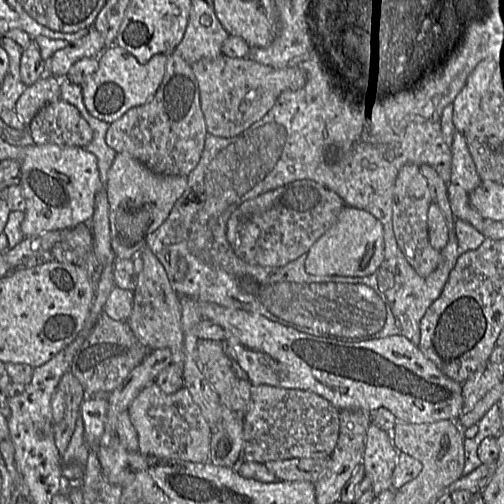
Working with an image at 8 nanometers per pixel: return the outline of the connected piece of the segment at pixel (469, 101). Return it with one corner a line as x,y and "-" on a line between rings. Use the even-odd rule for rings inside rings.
481,61
472,73
467,77
463,87
460,92
456,95
452,102
452,120
457,132
464,135
467,145
467,138
465,132
468,129
469,121
471,116
474,116
477,110
481,96
485,93
489,80
494,71
495,64
494,62

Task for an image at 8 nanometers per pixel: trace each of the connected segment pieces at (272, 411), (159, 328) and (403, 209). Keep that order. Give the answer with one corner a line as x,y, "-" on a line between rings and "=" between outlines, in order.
253,385
251,399
243,417
245,462
293,458
328,459
339,438
340,411
322,396
299,389
=
150,248
142,252
141,259
143,263
137,275
132,312
127,323
141,343
150,350
169,348
172,351
173,363
182,365
183,374
184,333
181,326
180,295
171,285
166,269
=
416,164
405,165
400,170
394,186
393,231
406,260
422,277
427,277
435,271
441,258
440,251
435,250
429,241
428,211
432,203
428,181
420,171
420,166

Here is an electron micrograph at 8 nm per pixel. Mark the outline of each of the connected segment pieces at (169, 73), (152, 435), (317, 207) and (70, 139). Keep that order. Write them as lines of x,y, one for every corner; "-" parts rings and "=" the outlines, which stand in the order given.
174,51
166,55
165,74
155,95
111,123
106,143
117,153
126,153
138,160
155,174
187,176
201,158
208,131
192,66
=
155,383
149,384
131,402
127,412
137,432
141,454
156,461
208,462
212,426
185,387
166,394
=
297,180
294,182
291,182
287,185
281,186
279,188
276,188
274,190
265,192
255,198
249,199
245,202
243,202
232,214
230,217
228,224
227,224
227,238
230,242
233,250
237,254
238,257
240,257
245,262
252,264
252,265
258,265
262,267
282,267
296,259
298,259
301,256
304,256
308,253
310,248
313,246
313,244
320,239
329,229
330,227
336,222
338,215
342,211
342,209
345,207
345,203
342,200
342,198
335,193
334,191
324,187
323,185
312,181
312,180
=
58,99
44,106
26,126
29,130
33,144
56,144
65,147
85,148
93,139
93,131
78,109

